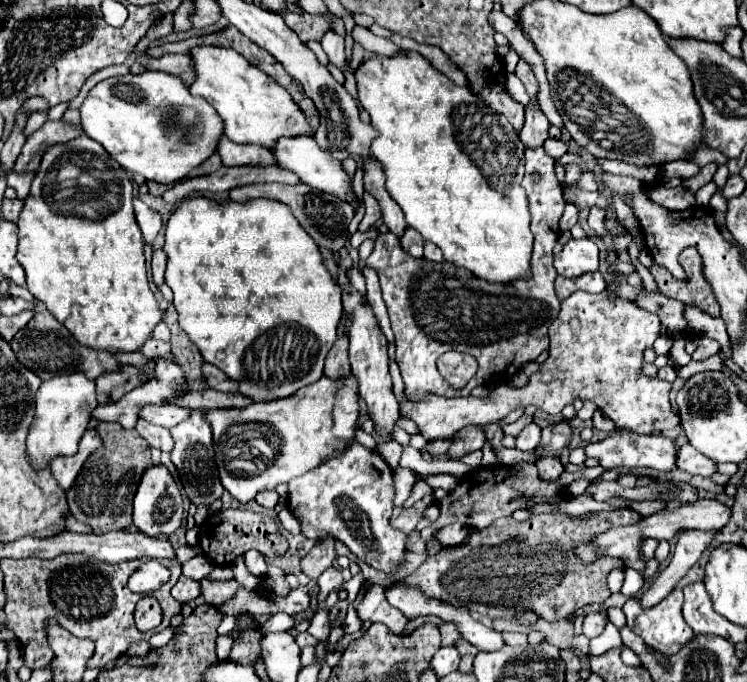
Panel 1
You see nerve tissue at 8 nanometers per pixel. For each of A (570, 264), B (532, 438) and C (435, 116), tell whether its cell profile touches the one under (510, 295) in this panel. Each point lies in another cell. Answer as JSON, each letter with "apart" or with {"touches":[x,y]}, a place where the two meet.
{"A":{"touches":[554,266]},"B":"apart","C":{"touches":[530,230]}}

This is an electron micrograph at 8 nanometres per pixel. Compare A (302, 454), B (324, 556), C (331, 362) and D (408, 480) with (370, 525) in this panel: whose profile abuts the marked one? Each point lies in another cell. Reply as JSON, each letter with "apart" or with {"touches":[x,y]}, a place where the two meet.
{"A":{"touches":[320,463]},"B":{"touches":[327,534]},"C":"apart","D":{"touches":[394,488]}}

